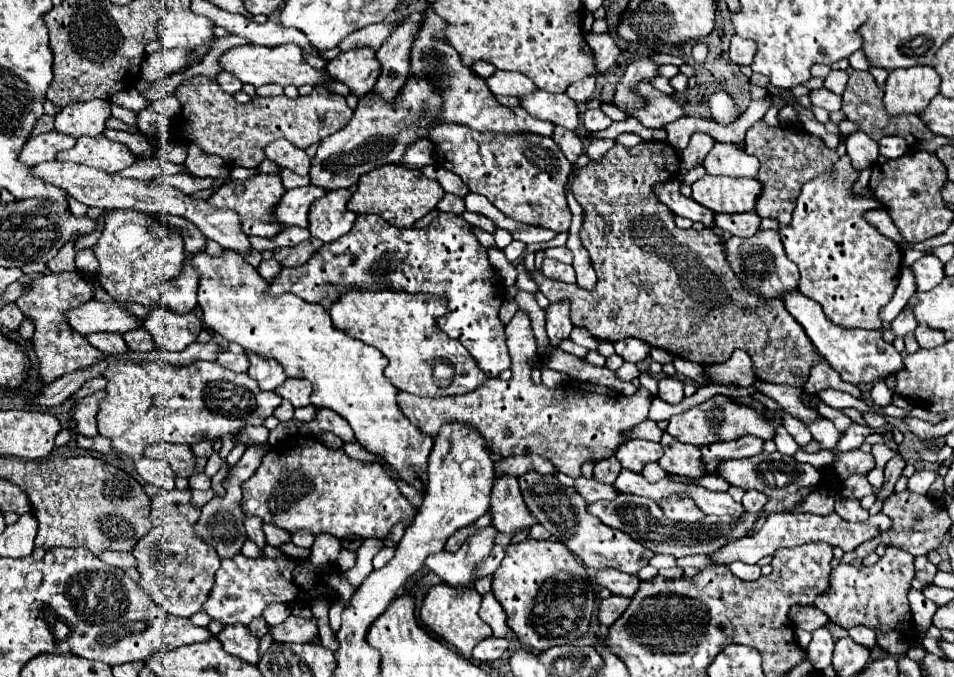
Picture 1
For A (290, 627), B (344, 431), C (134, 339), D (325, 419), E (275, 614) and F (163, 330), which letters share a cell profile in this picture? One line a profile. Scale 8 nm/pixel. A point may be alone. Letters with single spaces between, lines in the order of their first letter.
A
B D
C
E
F

